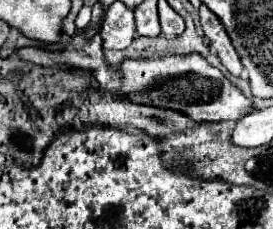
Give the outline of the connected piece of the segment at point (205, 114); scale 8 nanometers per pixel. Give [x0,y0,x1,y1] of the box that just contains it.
[18,30,252,122]

